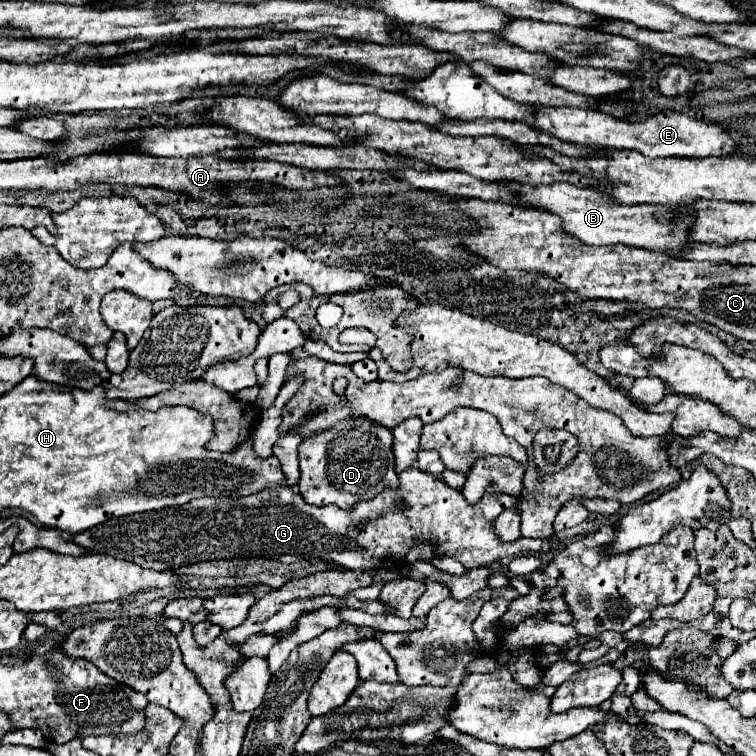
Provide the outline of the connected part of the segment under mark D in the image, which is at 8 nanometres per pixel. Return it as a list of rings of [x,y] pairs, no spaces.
[[[350,419],[338,423],[334,431],[322,431],[322,435],[314,435],[304,439],[298,447],[300,451],[300,495],[308,505],[338,505],[340,509],[352,509],[360,501],[370,501],[384,489],[398,489],[398,475],[394,471],[394,453],[392,453],[392,431],[386,427],[378,427],[376,423],[364,419]]]

